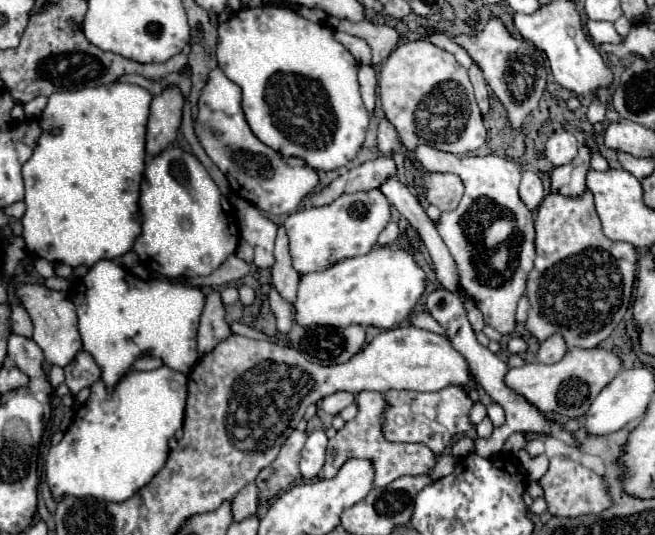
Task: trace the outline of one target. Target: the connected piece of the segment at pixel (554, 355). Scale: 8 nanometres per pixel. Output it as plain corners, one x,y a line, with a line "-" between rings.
553,333
549,339
545,339
537,351
537,361
539,363
557,363
563,359
567,353
565,339
559,333

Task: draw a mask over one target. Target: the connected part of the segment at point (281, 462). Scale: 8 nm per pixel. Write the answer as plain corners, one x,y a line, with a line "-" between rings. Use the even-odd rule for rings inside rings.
293,431
283,443
277,459
259,473
255,483
261,491
261,501
275,497
279,491
289,489
295,483
295,479
299,477
299,455
305,445
305,439
305,431

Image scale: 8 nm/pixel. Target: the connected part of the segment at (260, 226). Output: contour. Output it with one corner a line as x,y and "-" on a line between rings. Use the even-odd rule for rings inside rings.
233,197
233,207
237,211
241,237
255,249
253,263
257,267
271,267
277,225
267,217
263,217
249,201
241,197

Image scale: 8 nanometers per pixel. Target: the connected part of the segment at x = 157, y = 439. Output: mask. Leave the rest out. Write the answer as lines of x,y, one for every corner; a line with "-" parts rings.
161,365
159,369
153,371
131,369
117,381
113,391
107,391
103,379
97,379
91,385
91,395
85,401
85,407
79,407
61,443
49,449
45,471
47,471
47,485
55,501
59,501
63,495
95,497
115,503
133,497
165,465
165,459
169,455
169,439
177,433
177,429
183,427
185,401
187,401
187,375
167,365

